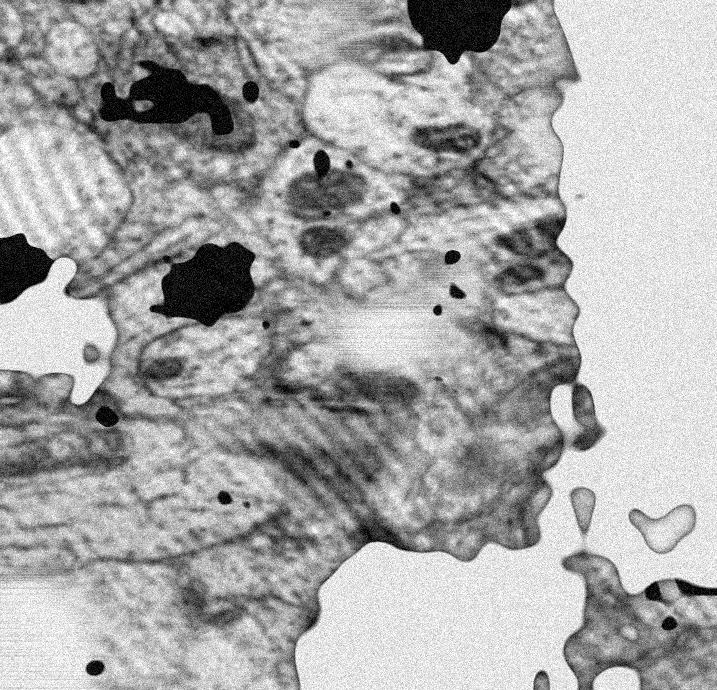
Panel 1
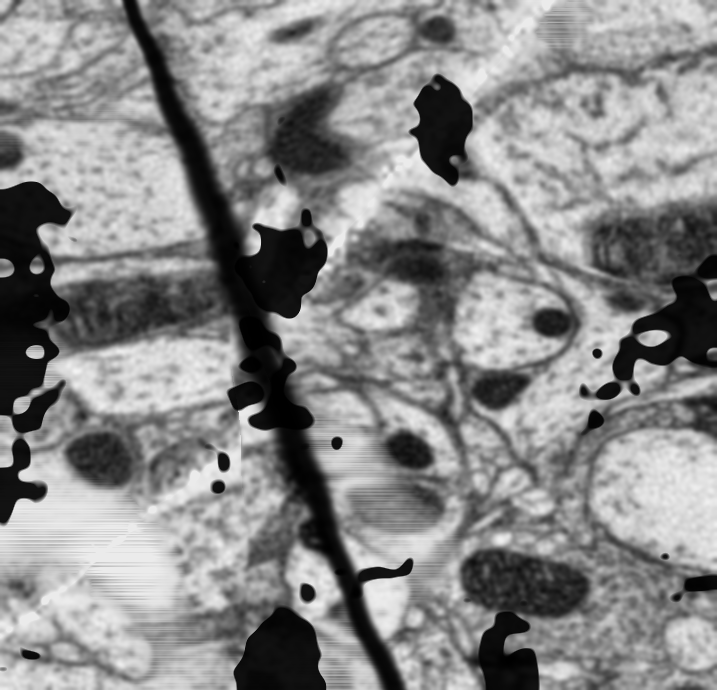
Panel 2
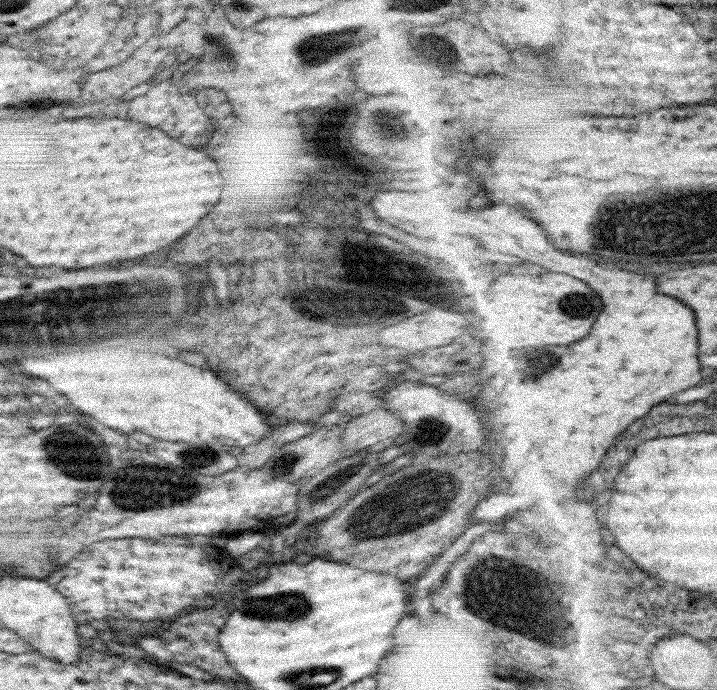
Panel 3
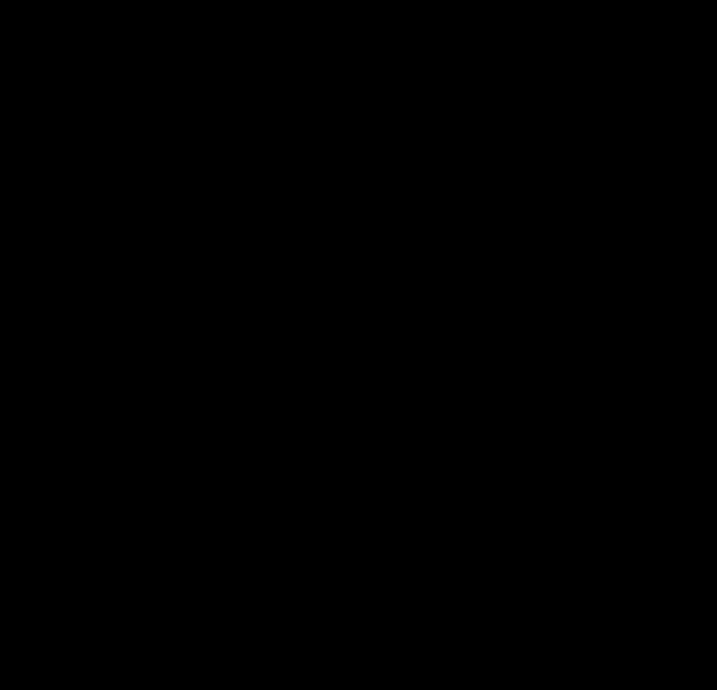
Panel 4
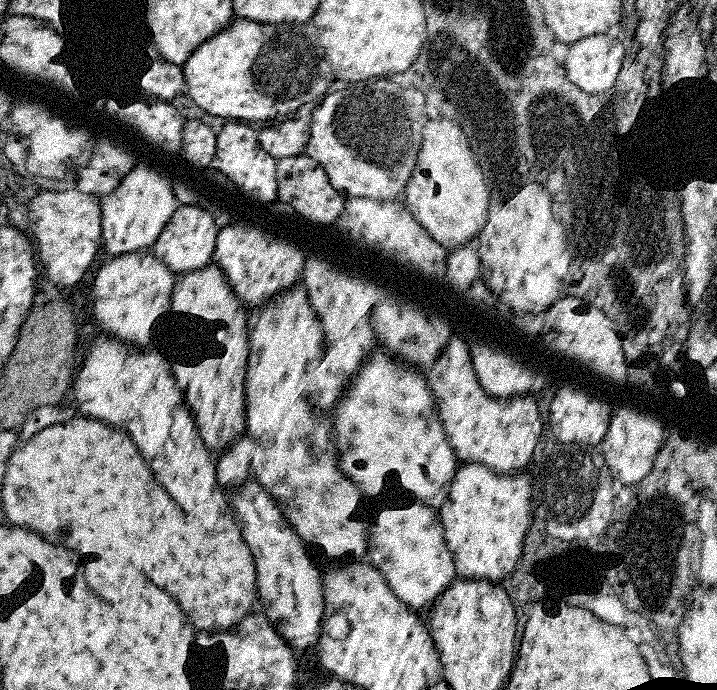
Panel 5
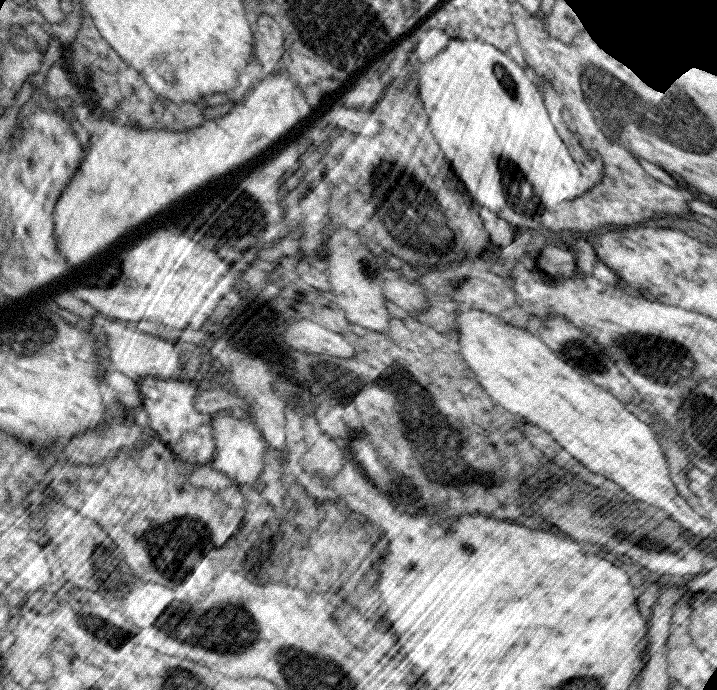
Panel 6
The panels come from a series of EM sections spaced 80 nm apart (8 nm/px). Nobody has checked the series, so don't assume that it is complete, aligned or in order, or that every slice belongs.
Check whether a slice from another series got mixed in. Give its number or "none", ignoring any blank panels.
5

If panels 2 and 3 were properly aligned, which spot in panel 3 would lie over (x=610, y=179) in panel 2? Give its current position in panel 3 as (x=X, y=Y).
(x=611, y=184)

